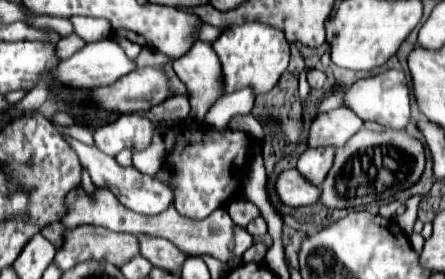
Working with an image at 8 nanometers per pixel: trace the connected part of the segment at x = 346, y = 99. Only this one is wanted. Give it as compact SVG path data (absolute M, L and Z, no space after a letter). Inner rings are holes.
M385 70L381 74L369 76L369 78L361 78L355 84L351 84L351 88L347 88L345 96L343 96L343 106L353 110L363 122L377 122L385 128L393 128L393 130L403 130L409 122L409 88L405 82L405 74L399 70Z

